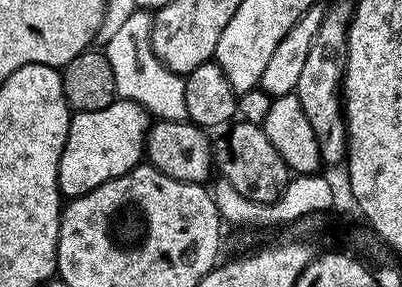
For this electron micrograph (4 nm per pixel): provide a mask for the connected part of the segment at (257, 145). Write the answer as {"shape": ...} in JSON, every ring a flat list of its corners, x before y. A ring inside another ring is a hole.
{"shape":[[237,121,229,129,229,136,221,144,218,142,215,147,216,174,227,180,231,189,235,189,235,193,247,197,247,201,275,202,289,184,291,172,283,157,275,153,275,145,267,141,264,126]]}

